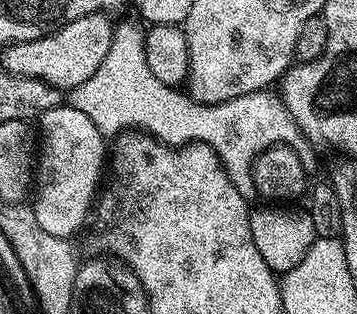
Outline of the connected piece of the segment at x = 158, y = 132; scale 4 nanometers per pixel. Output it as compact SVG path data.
M118 21L114 27L112 47L104 55L104 63L96 67L89 79L69 90L68 104L76 111L88 115L92 123L104 135L117 135L127 131L149 133L166 145L207 145L216 151L220 163L226 169L228 179L247 199L258 197L252 179L254 161L273 145L287 145L296 151L300 167L304 167L307 178L314 179L318 173L318 157L315 146L296 127L286 106L273 92L261 89L236 99L228 99L215 105L200 105L181 88L160 83L146 62L146 29L143 22Z

